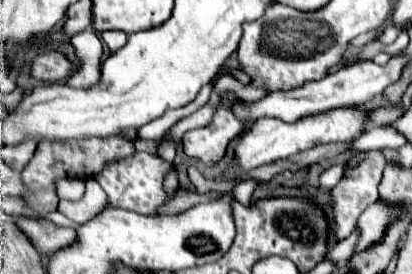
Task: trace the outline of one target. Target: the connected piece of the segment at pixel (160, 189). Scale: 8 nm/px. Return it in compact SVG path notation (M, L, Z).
M134 153L134 157L126 157L124 161L116 161L116 165L108 165L108 169L102 169L96 181L102 185L102 189L108 195L108 207L130 209L142 215L160 215L158 207L172 201L178 191L188 191L186 185L178 185L174 193L166 191L164 179L170 171L174 171L174 165L164 161L162 157L150 153Z

